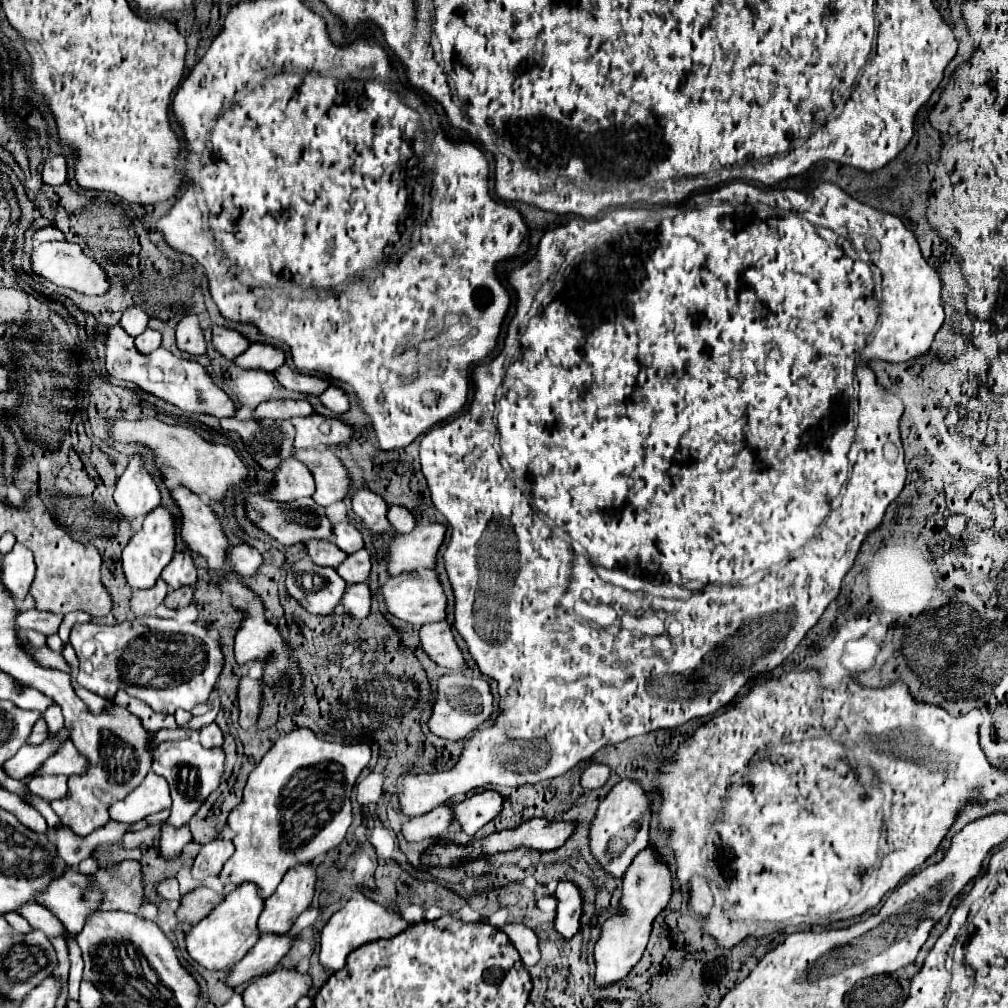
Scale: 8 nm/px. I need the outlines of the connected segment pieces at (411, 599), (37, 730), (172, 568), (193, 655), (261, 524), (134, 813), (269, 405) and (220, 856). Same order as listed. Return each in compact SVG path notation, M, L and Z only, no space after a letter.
M421 568L417 572L409 572L409 574L401 574L397 578L389 578L381 586L381 594L385 598L387 614L395 616L397 620L417 624L417 626L445 620L447 598L445 598L445 592L443 592L441 584L439 584L439 580L437 580L437 574L433 570Z
M39 720L39 722L33 726L33 732L31 732L27 744L35 746L35 744L41 744L45 738L47 738L47 724L45 724L45 720Z
M183 552L175 554L173 560L161 572L161 578L167 582L169 590L177 590L181 586L195 586L197 570L195 570L193 558Z
M143 616L117 626L79 624L71 630L71 640L79 658L77 682L103 698L123 688L129 696L147 702L155 712L173 714L177 708L191 710L207 700L223 670L223 652L217 640L207 636L203 624L161 620Z
M251 494L245 498L245 516L281 546L293 546L311 538L319 538L319 540L331 538L331 522L327 520L323 508L317 506L311 498L293 500L293 502L275 502Z
M149 772L145 780L133 792L129 792L129 796L125 796L125 800L109 806L109 818L119 824L135 824L145 816L161 812L169 806L171 796L167 782L161 776Z
M269 400L259 404L253 410L255 420L281 420L281 418L295 418L295 416L309 416L313 412L311 404L305 400Z
M213 840L205 844L193 862L193 878L207 880L217 876L231 854L233 854L231 840Z

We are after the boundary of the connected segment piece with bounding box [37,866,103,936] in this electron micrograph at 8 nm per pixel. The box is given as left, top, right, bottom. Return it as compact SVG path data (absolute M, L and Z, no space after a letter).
M69 868L65 876L53 880L41 896L37 896L37 904L51 910L69 932L69 936L75 936L81 932L85 918L99 906L103 892L93 888L85 890L89 884L89 876L83 876L77 872L77 868Z

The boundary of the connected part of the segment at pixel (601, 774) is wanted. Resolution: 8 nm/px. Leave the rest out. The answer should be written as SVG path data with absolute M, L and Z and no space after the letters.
M591 764L581 774L581 786L587 790L595 790L601 788L607 782L607 778L609 778L609 768L605 764Z

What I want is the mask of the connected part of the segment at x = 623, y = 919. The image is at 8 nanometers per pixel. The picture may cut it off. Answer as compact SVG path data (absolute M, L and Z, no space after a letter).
M651 848L641 850L623 876L619 914L609 916L601 924L601 936L595 942L595 984L599 988L621 982L629 976L631 968L641 960L645 946L649 942L649 932L655 916L667 906L673 892L673 880L665 864L659 864L657 854Z

